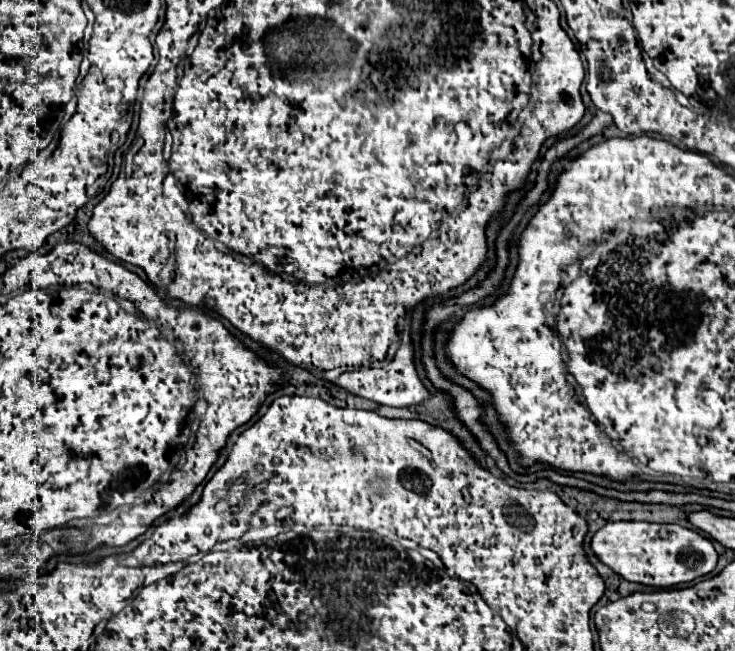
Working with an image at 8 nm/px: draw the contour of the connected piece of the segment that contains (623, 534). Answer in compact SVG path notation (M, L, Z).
M634 520L606 522L592 536L590 546L594 554L622 578L656 588L670 588L676 584L692 582L712 572L718 562L718 552L706 536L678 524L654 524Z

